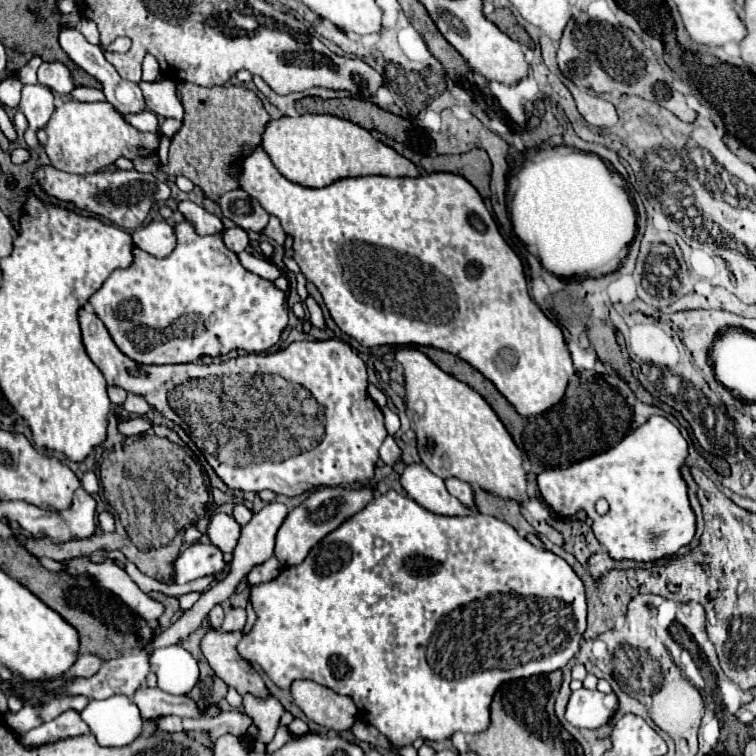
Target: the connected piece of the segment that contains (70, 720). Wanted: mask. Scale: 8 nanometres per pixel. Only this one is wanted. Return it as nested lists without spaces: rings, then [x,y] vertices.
[[[68,709],[68,711],[60,713],[56,719],[42,723],[40,727],[28,731],[20,739],[26,747],[38,747],[42,743],[50,743],[50,741],[58,741],[58,739],[66,739],[66,737],[76,737],[76,735],[88,735],[88,733],[90,733],[90,727],[82,721],[80,713],[74,709]]]

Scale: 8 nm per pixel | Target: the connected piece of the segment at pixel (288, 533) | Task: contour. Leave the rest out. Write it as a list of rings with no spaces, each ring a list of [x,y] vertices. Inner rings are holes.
[[[324,487],[318,489],[314,493],[308,495],[308,499],[294,507],[286,519],[282,521],[278,535],[276,535],[276,559],[280,561],[280,565],[298,565],[304,561],[304,557],[308,555],[308,551],[322,539],[326,537],[330,531],[334,531],[344,519],[348,519],[350,515],[358,513],[364,505],[368,505],[372,501],[372,489],[354,489],[348,491],[344,487]]]

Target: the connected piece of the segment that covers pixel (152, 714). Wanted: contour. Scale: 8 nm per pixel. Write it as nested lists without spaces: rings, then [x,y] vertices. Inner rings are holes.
[[[140,685],[132,695],[132,701],[140,709],[140,717],[144,721],[164,717],[164,715],[178,715],[178,717],[200,717],[198,705],[184,697],[184,695],[168,695],[160,689],[150,689]]]

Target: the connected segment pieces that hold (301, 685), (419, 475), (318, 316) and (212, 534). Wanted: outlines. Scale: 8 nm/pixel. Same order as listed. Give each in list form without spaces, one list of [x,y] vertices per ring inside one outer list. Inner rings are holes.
[[[296,679],[292,681],[290,693],[306,717],[326,729],[346,731],[358,717],[358,709],[350,697],[338,695],[320,683]]]
[[[408,465],[400,477],[400,483],[406,493],[430,513],[448,517],[474,515],[474,507],[464,507],[458,499],[450,497],[444,487],[444,479],[428,471],[424,465]]]
[[[306,297],[304,305],[308,307],[308,313],[310,313],[310,321],[312,321],[312,325],[314,325],[314,327],[318,327],[318,329],[324,329],[322,309],[320,309],[320,305],[314,301],[314,297]]]
[[[214,513],[210,517],[206,535],[210,537],[210,541],[222,551],[222,553],[232,553],[240,535],[240,525],[236,523],[234,517],[226,515],[226,513]]]

